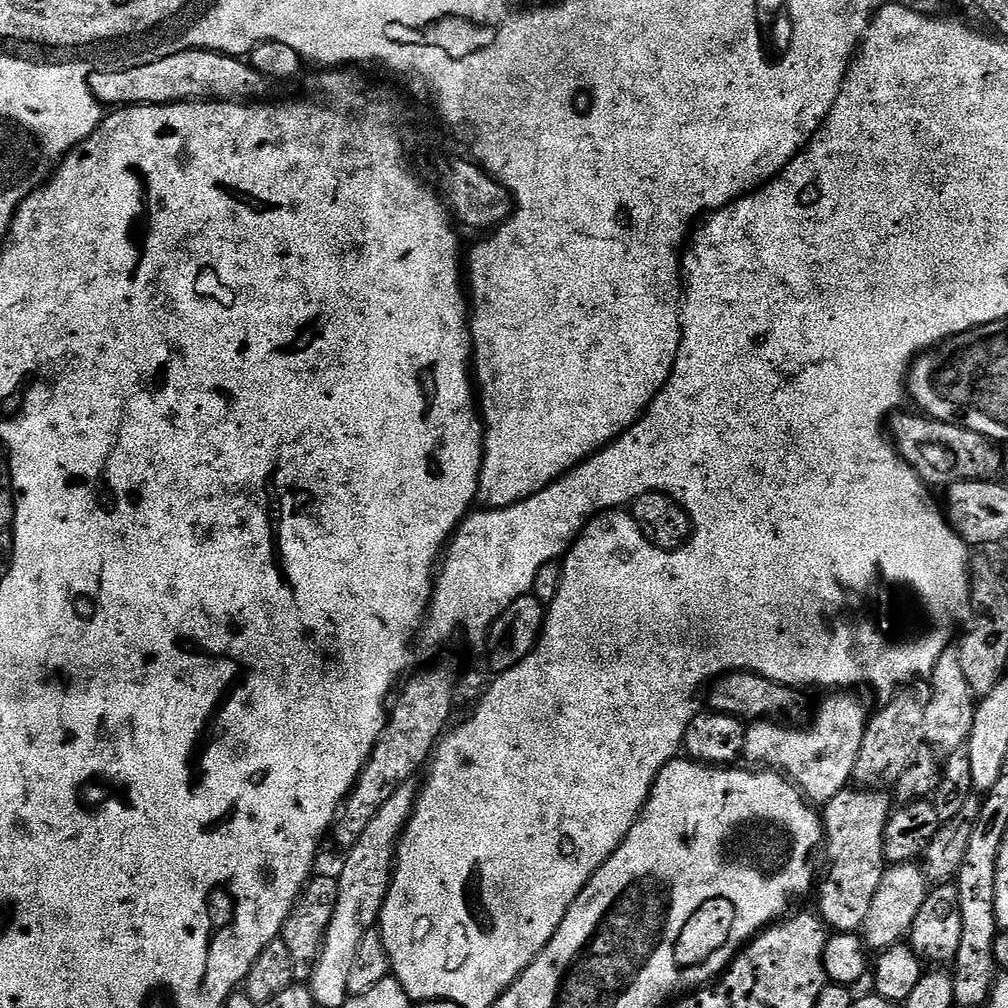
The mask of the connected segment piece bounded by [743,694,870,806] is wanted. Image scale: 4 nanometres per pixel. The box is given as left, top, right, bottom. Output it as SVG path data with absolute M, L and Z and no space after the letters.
M828 694L820 704L820 709L816 712L816 717L812 720L812 725L808 729L787 728L775 719L758 720L747 725L748 733L744 743L743 759L752 766L767 766L772 770L779 770L787 776L805 797L813 805L823 806L828 801L834 799L838 793L849 787L853 779L852 771L854 762L858 758L858 750L862 750L862 738L870 726L870 712L864 709L862 701L856 694Z

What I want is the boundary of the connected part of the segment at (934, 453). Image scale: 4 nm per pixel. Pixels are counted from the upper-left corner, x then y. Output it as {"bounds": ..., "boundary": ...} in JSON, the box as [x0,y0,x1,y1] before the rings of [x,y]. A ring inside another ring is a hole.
{"bounds":[890,410,1000,486],"boundary":[[[900,410],[891,417],[890,439],[920,479],[929,486],[957,484],[963,480],[995,481],[1000,472],[1000,452],[987,436],[950,422],[934,420],[915,411]]]}

